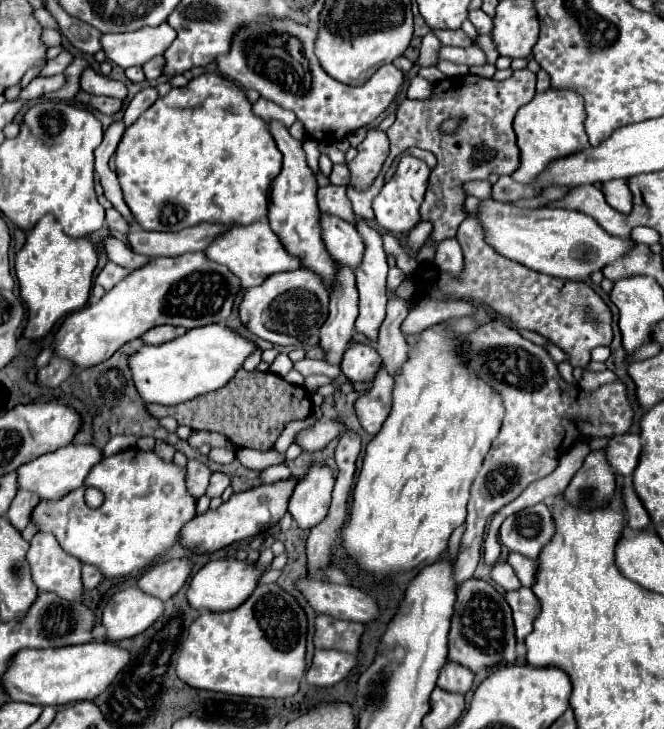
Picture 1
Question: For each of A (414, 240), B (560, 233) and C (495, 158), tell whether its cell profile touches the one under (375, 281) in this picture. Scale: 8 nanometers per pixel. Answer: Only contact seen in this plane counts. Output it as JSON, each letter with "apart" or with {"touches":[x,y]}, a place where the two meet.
{"A":"apart","B":"apart","C":{"touches":[362,218]}}

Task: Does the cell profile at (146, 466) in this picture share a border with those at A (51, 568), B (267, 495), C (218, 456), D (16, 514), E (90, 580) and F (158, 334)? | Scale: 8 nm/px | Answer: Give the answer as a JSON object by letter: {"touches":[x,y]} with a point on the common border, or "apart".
{"A":{"touches":[61,546]},"B":{"touches":[184,525]},"C":"apart","D":{"touches":[32,509]},"E":{"touches":[96,567]},"F":"apart"}

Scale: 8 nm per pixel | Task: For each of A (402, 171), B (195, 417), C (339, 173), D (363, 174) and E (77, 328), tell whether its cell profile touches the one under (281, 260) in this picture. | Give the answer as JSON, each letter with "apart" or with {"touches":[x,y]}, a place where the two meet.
{"A":"apart","B":"apart","C":"apart","D":"apart","E":{"touches":[226,266]}}

